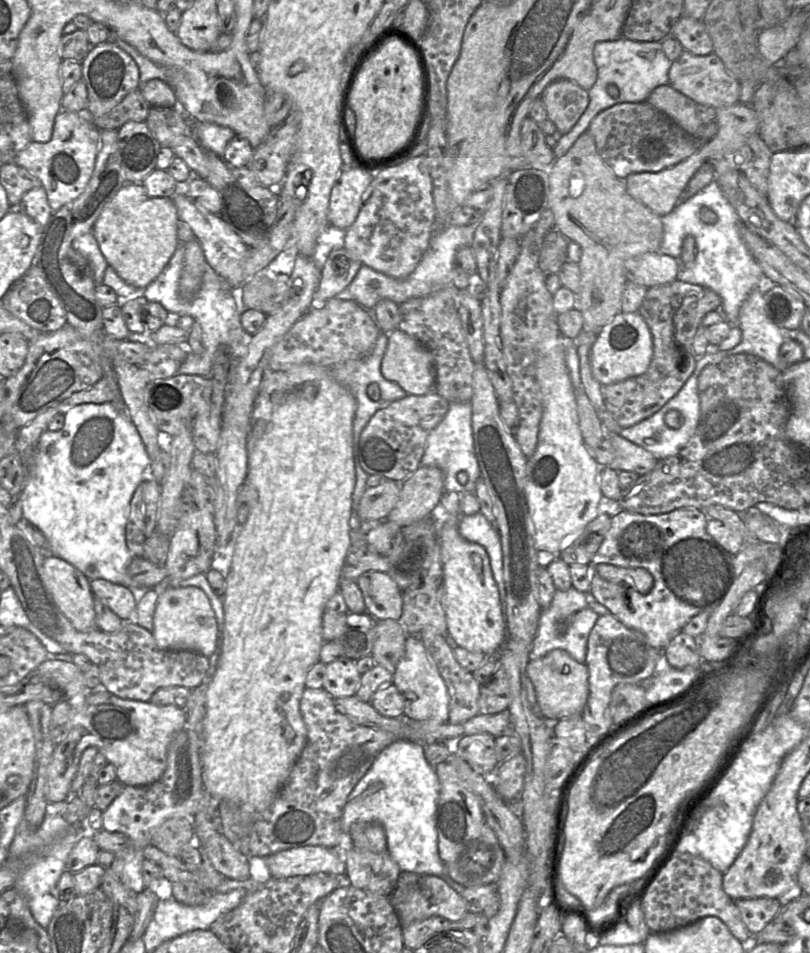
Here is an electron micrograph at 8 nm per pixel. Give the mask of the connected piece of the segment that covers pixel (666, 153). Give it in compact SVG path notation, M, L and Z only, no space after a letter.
M647 101L615 104L598 113L592 119L587 131L594 138L597 151L605 165L623 180L631 173L659 172L673 167L695 153L701 143Z

